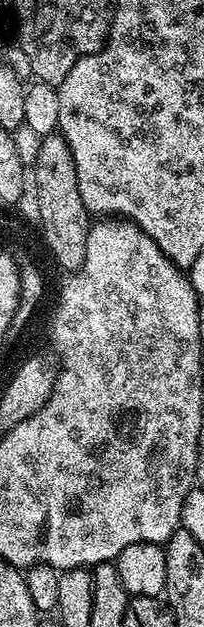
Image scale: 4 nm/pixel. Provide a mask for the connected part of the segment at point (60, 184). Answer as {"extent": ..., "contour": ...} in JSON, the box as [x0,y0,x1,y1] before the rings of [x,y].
{"extent":[36,132,90,267],"contour":[[[58,132],[41,137],[40,142],[44,148],[40,152],[39,170],[37,170],[36,176],[39,178],[40,211],[43,214],[44,222],[38,227],[38,233],[44,237],[44,242],[48,245],[46,248],[48,254],[60,258],[65,266],[77,267],[86,250],[90,215],[88,209],[82,204],[82,196],[78,192],[78,176],[74,172],[74,158],[70,156],[70,148],[66,144],[66,140]]]}

